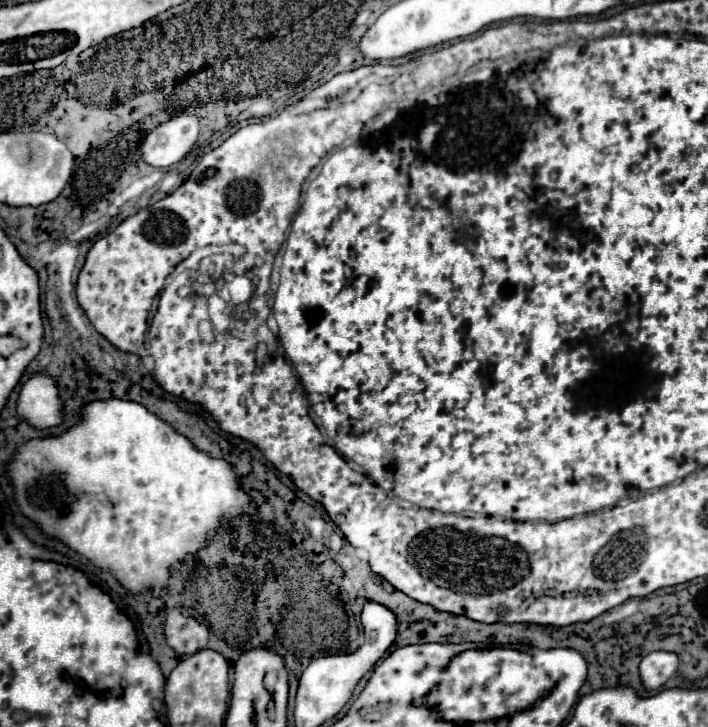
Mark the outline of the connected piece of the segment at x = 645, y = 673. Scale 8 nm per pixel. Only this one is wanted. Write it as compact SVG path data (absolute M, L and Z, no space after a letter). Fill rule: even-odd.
M651 652L651 654L647 654L639 664L643 688L649 690L649 692L661 688L669 678L675 676L677 666L679 666L679 660L671 652Z

